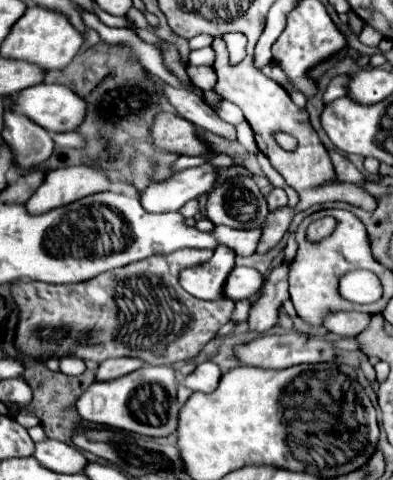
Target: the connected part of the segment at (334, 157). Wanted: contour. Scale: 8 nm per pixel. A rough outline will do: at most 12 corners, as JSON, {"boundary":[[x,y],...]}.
{"boundary":[[328,151],[337,179],[351,184],[368,179],[342,153]]}

